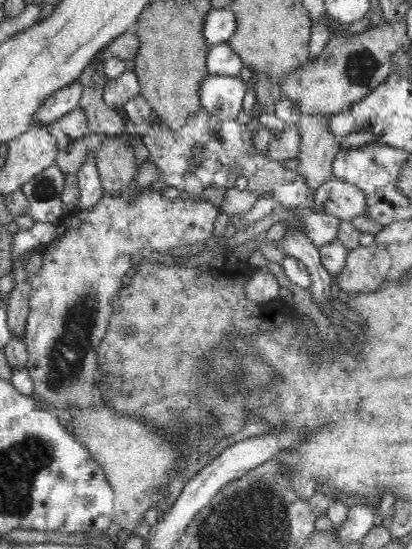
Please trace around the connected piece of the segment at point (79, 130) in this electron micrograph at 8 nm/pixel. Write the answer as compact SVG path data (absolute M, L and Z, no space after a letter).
M78 106L52 123L49 126L49 131L56 137L56 147L58 147L58 150L63 149L75 138L81 137L90 131L88 121L86 120L86 113Z

